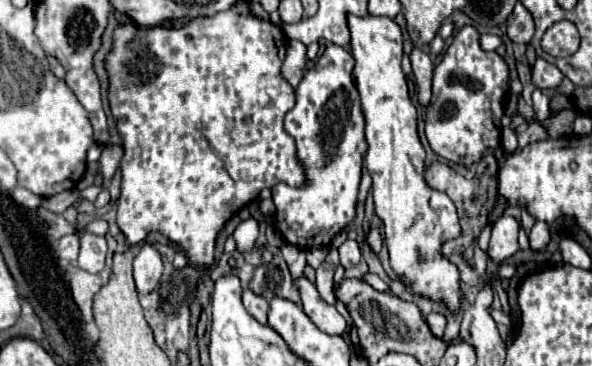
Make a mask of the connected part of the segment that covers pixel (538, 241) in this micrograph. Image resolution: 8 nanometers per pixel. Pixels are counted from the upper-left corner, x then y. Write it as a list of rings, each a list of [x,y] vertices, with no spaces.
[[[537,221],[529,233],[529,243],[533,251],[543,249],[549,243],[549,227],[545,221]]]

